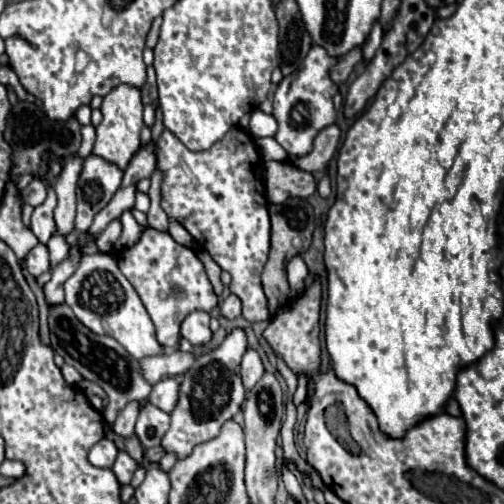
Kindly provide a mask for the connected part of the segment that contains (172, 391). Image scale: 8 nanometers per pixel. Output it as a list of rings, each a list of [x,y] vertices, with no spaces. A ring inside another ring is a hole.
[[[167,377],[153,385],[147,401],[165,413],[171,413],[173,407],[177,405],[177,397],[179,397],[179,383],[175,379]]]

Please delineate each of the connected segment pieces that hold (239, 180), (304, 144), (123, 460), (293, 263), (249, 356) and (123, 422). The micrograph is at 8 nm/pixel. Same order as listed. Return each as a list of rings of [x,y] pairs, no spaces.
[[[231,127],[231,131],[211,149],[195,153],[195,151],[189,151],[175,135],[165,131],[157,147],[159,147],[157,165],[165,173],[161,183],[161,207],[169,217],[175,217],[193,235],[195,241],[199,241],[205,247],[205,251],[213,257],[213,261],[223,271],[231,273],[233,281],[229,289],[243,301],[243,317],[249,323],[271,319],[267,297],[261,285],[261,271],[269,253],[271,223],[269,223],[269,211],[267,211],[267,201],[263,195],[263,183],[261,183],[261,157],[255,141],[241,127]]]
[[[313,45],[305,55],[301,67],[293,75],[283,77],[283,81],[277,85],[273,115],[279,123],[279,129],[275,133],[275,139],[291,157],[307,155],[313,149],[313,139],[317,133],[335,123],[333,95],[337,93],[337,85],[331,81],[331,67],[335,63],[337,57],[331,57],[323,47]]]
[[[119,451],[117,459],[115,459],[115,465],[113,465],[113,471],[115,471],[119,483],[129,485],[135,469],[137,469],[137,463],[131,459],[131,455],[127,451]]]
[[[295,255],[289,263],[287,263],[287,275],[289,275],[289,285],[291,285],[291,299],[297,297],[303,287],[305,287],[305,279],[307,279],[307,265],[303,263],[301,255]]]
[[[249,349],[249,351],[243,355],[241,375],[243,375],[243,387],[245,387],[247,391],[249,391],[251,387],[255,387],[255,383],[263,377],[263,363],[261,363],[257,351]]]
[[[139,401],[127,403],[127,405],[119,411],[119,415],[117,415],[117,419],[115,419],[115,423],[113,423],[113,431],[119,433],[119,435],[123,435],[123,437],[133,437],[133,435],[135,435],[137,415],[139,415]]]

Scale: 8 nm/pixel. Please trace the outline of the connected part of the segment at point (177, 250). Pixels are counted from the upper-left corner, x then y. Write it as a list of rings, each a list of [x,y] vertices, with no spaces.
[[[147,227],[141,239],[133,247],[123,249],[117,259],[119,269],[141,297],[163,347],[175,347],[175,343],[179,343],[179,325],[191,311],[209,313],[217,307],[217,295],[213,293],[203,263],[189,247],[179,245],[167,231]]]

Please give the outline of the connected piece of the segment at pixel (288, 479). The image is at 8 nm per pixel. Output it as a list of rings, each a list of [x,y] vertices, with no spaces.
[[[285,465],[283,469],[281,469],[281,479],[283,479],[283,483],[285,483],[285,487],[287,487],[287,491],[293,499],[299,501],[302,498],[302,486],[298,479],[296,478],[291,471],[289,471],[289,467]]]

